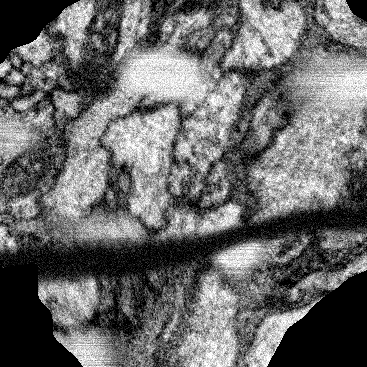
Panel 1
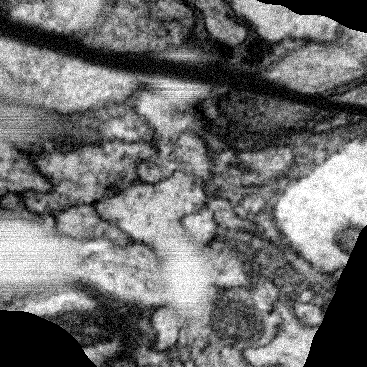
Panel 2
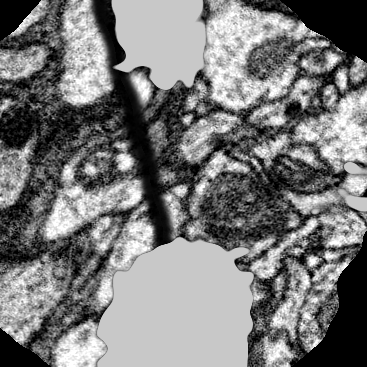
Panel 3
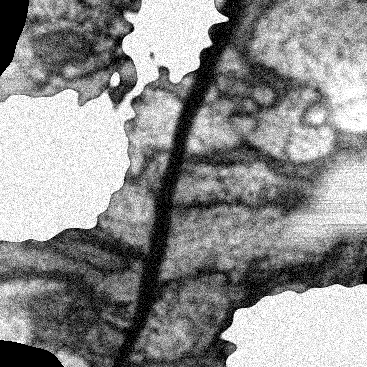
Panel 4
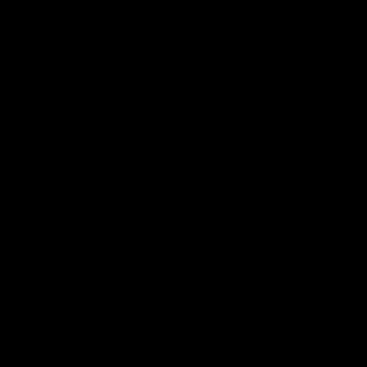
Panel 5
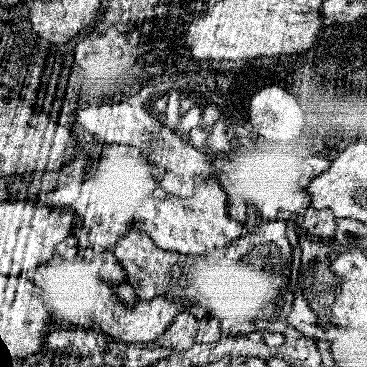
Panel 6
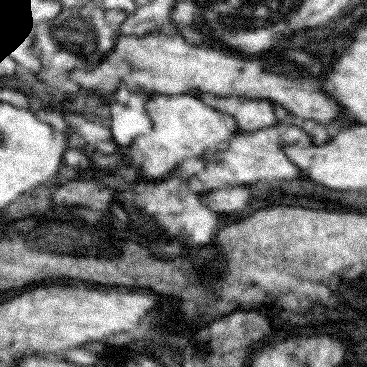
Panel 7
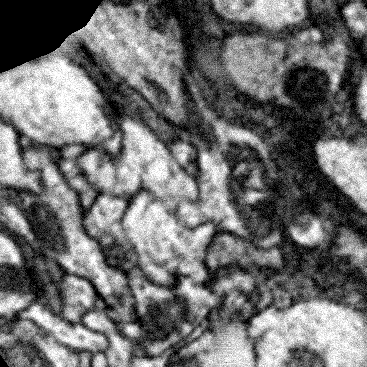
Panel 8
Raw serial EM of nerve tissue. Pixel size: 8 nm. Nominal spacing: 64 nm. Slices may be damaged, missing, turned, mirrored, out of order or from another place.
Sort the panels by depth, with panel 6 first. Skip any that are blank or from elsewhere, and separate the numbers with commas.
6, 3, 8, 7, 2, 1, 4

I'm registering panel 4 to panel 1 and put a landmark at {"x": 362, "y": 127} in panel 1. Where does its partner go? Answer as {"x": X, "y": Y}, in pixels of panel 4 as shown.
{"x": 301, "y": 254}

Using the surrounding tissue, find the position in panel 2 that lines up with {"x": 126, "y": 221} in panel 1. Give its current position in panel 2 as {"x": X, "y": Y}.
{"x": 218, "y": 211}

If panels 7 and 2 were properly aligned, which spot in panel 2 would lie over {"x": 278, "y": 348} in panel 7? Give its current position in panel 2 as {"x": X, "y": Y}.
{"x": 68, "y": 21}

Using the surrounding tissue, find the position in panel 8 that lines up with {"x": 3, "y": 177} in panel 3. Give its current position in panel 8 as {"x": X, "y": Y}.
{"x": 250, "y": 59}

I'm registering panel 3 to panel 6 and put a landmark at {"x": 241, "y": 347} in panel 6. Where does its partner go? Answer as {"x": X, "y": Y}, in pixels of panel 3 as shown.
{"x": 299, "y": 258}

